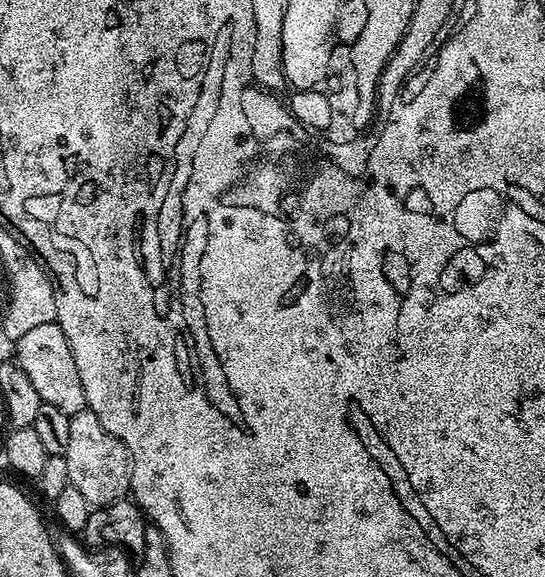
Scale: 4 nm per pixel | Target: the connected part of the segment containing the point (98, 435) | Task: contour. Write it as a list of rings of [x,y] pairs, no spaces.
[[[87,410],[70,416],[70,438],[66,442],[66,471],[70,473],[69,484],[74,486],[74,490],[82,493],[82,498],[91,504],[93,508],[101,508],[115,500],[123,500],[129,495],[132,486],[132,455],[128,448],[92,412]]]

